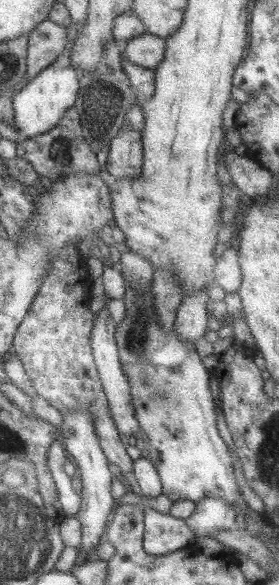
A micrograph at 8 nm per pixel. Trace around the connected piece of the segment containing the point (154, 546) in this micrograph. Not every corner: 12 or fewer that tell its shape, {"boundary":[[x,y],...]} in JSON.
{"boundary":[[142,504],[142,549],[163,556],[195,544],[184,519]]}

